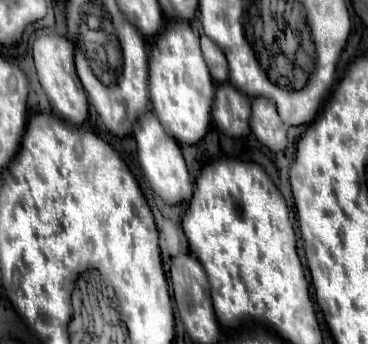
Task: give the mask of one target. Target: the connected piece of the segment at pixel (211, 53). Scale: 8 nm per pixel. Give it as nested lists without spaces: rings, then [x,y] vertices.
[[[200,33],[200,39],[202,39],[202,53],[204,53],[204,59],[210,69],[212,79],[216,83],[226,81],[228,79],[228,63],[226,63],[224,53],[220,53],[220,47],[206,33]]]

